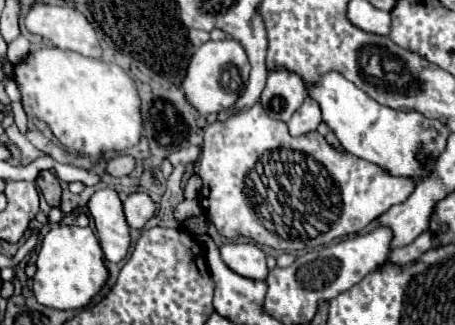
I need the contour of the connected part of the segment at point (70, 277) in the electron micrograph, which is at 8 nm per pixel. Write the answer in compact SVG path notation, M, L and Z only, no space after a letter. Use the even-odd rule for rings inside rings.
M57 225L41 241L37 271L33 277L35 299L51 309L83 309L101 291L109 273L103 263L101 245L91 227Z

